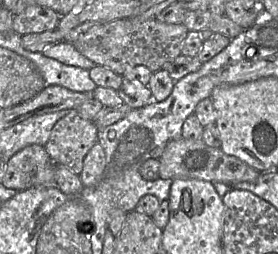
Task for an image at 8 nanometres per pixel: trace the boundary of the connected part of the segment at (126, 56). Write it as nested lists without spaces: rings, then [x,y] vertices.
[[[130,17],[93,26],[80,35],[73,45],[96,65],[104,66],[119,75],[136,66],[144,66],[156,72],[164,64],[182,55],[181,49],[188,32],[184,24],[167,24],[158,19],[138,21]]]

